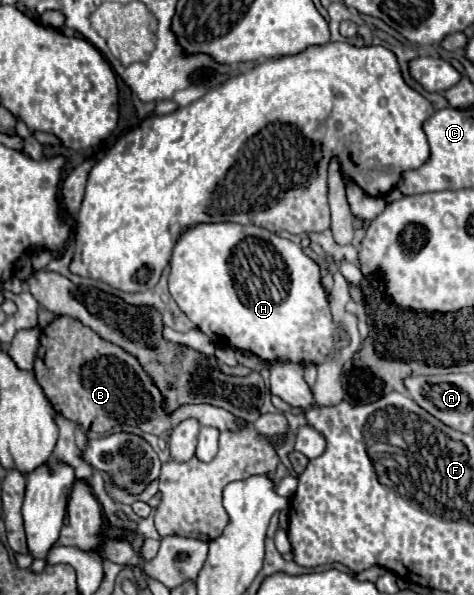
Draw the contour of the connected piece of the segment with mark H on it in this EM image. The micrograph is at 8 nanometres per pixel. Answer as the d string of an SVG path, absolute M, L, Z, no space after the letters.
M206 223L182 233L172 253L168 287L176 305L218 347L254 353L268 363L292 361L300 365L320 365L348 345L342 325L332 317L328 293L322 287L320 265L310 259L300 245L256 225Z

